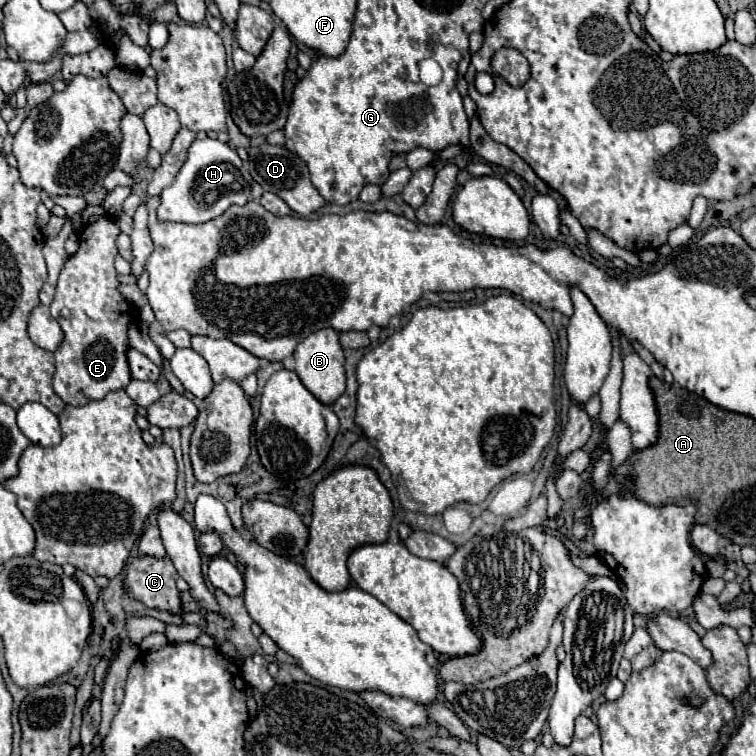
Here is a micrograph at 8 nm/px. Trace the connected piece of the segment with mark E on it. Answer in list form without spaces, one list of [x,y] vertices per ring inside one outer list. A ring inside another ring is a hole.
[[[99,217],[97,221],[85,225],[79,233],[79,249],[75,255],[71,255],[57,281],[55,297],[51,303],[51,315],[57,319],[57,323],[63,329],[63,343],[55,349],[55,375],[53,375],[53,389],[55,393],[67,403],[67,405],[85,405],[95,399],[103,399],[107,393],[125,389],[131,381],[131,371],[127,363],[127,351],[129,351],[129,337],[127,331],[131,325],[139,323],[139,311],[133,309],[133,305],[119,293],[119,273],[115,271],[113,263],[117,257],[117,237],[121,235],[119,225],[113,217]]]

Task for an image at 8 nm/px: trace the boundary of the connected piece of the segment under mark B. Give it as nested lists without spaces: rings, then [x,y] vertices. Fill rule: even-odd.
[[[319,329],[315,333],[311,333],[307,339],[303,339],[295,353],[295,373],[299,375],[301,383],[323,403],[323,405],[331,405],[337,397],[343,395],[345,391],[345,357],[343,357],[343,349],[339,345],[339,335],[335,329]]]

